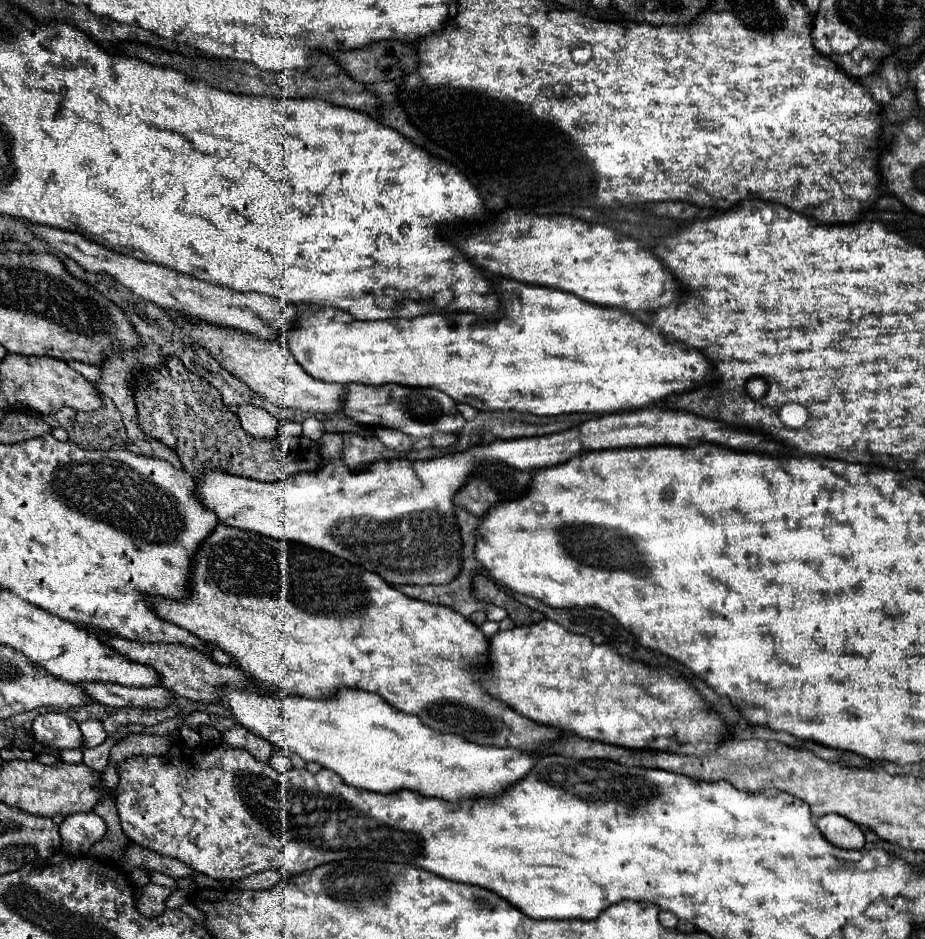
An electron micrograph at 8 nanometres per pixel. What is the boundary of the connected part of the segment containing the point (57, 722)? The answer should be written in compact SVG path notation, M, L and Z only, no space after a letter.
M46 712L36 716L32 722L34 738L50 748L80 748L82 732L78 734L78 724L64 712Z

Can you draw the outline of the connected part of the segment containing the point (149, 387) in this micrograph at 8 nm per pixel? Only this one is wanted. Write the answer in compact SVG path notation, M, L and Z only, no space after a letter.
M170 356L158 368L138 370L132 376L132 396L142 432L176 450L188 474L198 476L204 468L216 466L252 480L280 480L280 440L262 440L246 434L238 416L222 402L222 394L198 374L186 370L180 358Z

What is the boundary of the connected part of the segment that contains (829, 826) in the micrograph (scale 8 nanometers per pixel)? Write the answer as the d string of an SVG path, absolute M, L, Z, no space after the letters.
M828 814L828 816L820 816L816 826L820 828L822 836L842 848L842 850L862 850L864 848L864 834L862 830L848 822L848 818L844 816L836 816L836 814Z

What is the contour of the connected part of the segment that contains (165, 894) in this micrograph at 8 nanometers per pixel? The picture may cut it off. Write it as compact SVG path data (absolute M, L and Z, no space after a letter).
M146 884L142 888L136 890L134 898L136 898L136 904L138 904L138 910L140 912L146 912L148 918L152 916L158 916L166 910L166 900L170 898L174 890L166 888L166 886L156 886L156 884Z

